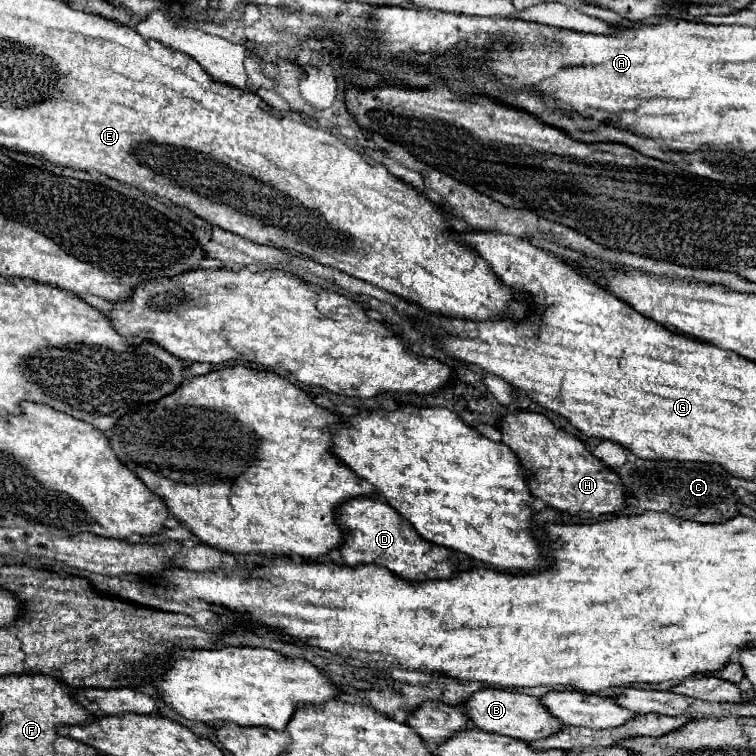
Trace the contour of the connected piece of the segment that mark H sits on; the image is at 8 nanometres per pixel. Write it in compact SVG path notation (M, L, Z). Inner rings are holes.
M505 412L497 428L501 430L501 442L517 454L531 494L547 506L577 518L597 518L625 508L625 488L619 476L587 452L575 436L555 428L547 416L537 412Z

